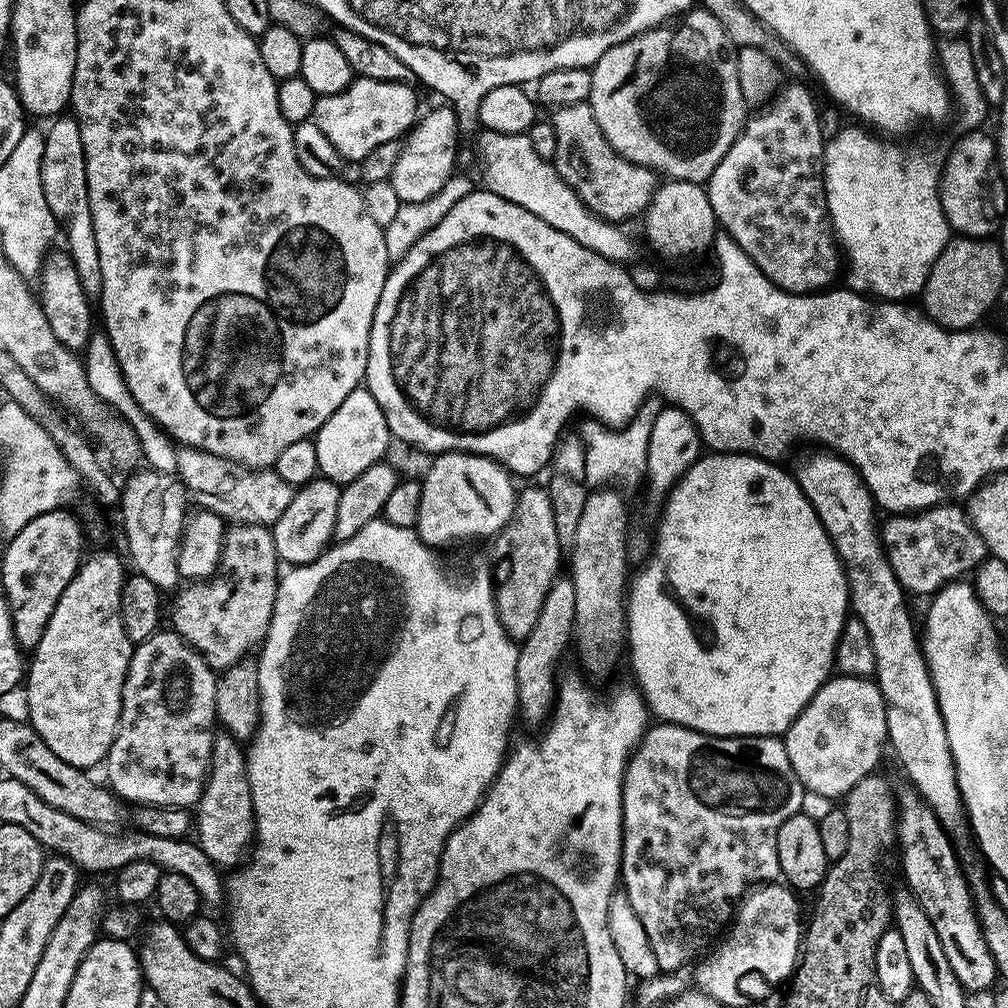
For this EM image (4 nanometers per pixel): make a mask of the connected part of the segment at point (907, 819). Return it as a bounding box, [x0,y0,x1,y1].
[895,790,998,993]

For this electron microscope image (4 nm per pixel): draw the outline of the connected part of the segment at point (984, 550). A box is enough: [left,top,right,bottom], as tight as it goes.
[880,503,988,597]

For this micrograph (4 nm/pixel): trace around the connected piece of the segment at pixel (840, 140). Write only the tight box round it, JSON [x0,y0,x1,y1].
[824,127,950,302]

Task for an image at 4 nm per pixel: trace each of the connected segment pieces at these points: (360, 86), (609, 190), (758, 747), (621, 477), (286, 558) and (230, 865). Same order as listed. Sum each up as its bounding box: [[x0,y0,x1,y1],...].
[[311,76,418,162],[550,102,658,222],[620,722,805,973],[578,394,663,489],[271,478,341,565],[194,734,256,870]]

